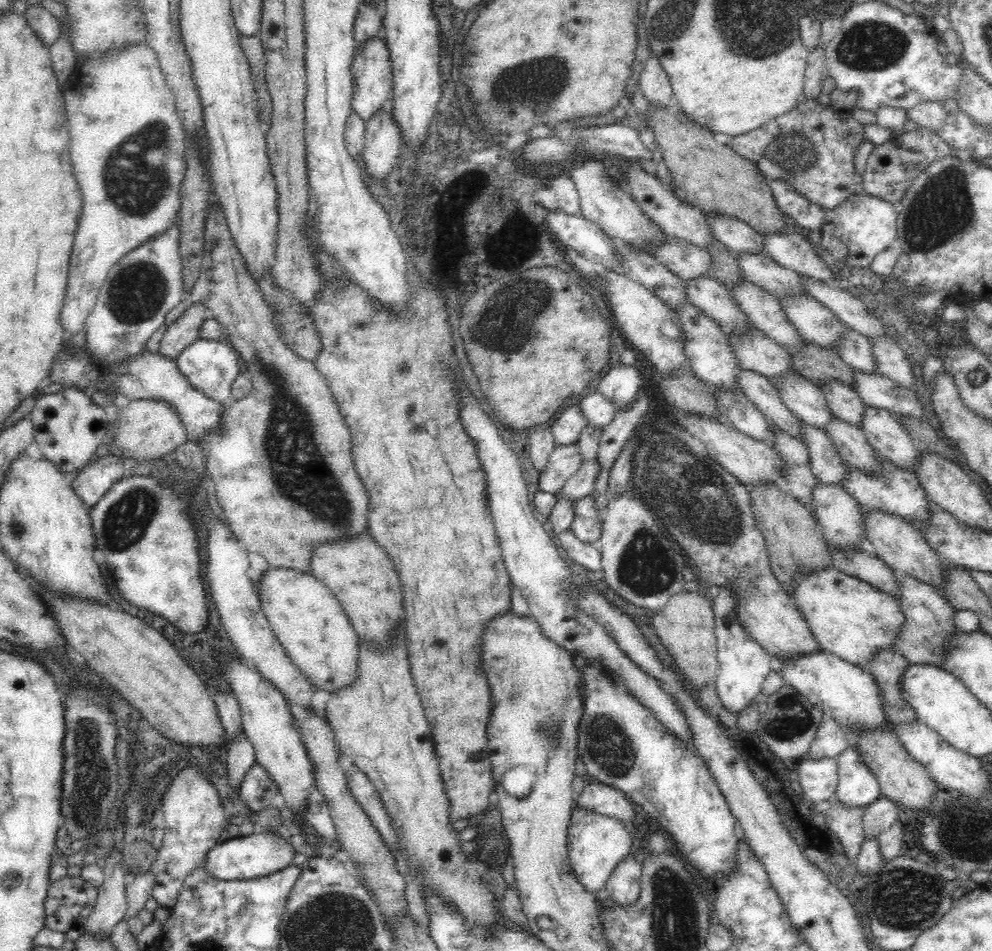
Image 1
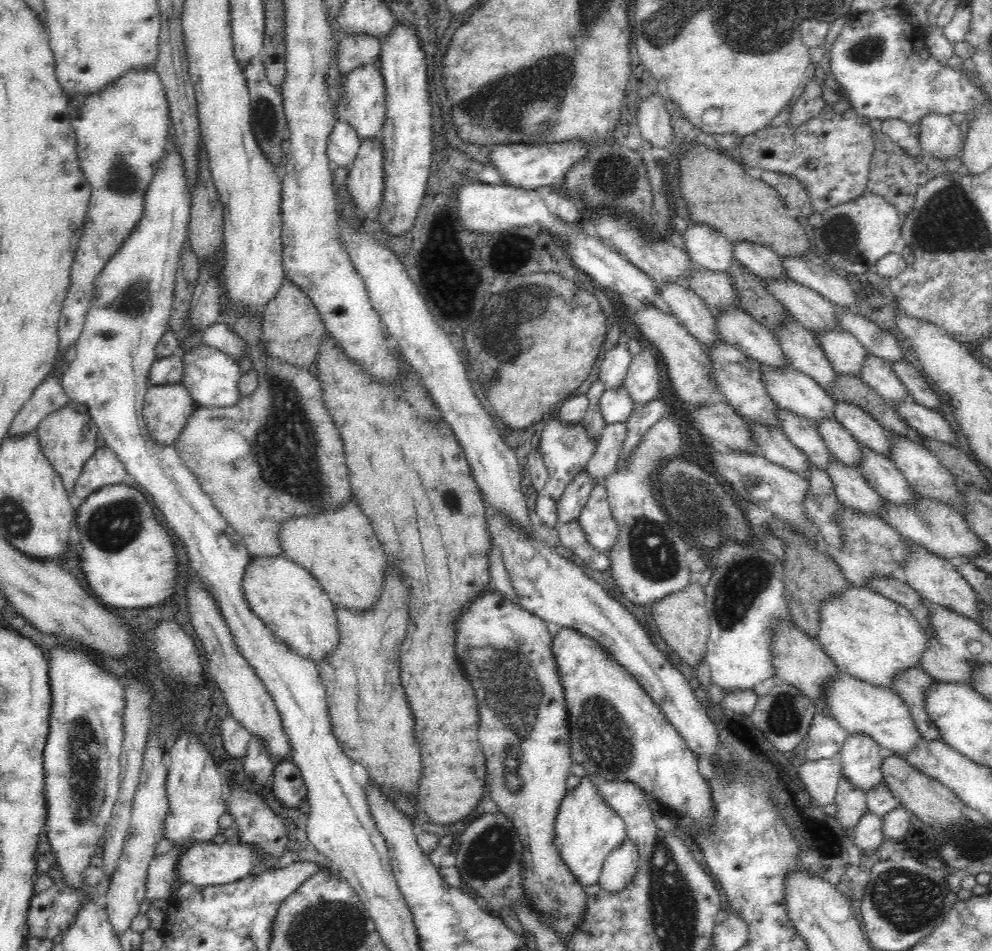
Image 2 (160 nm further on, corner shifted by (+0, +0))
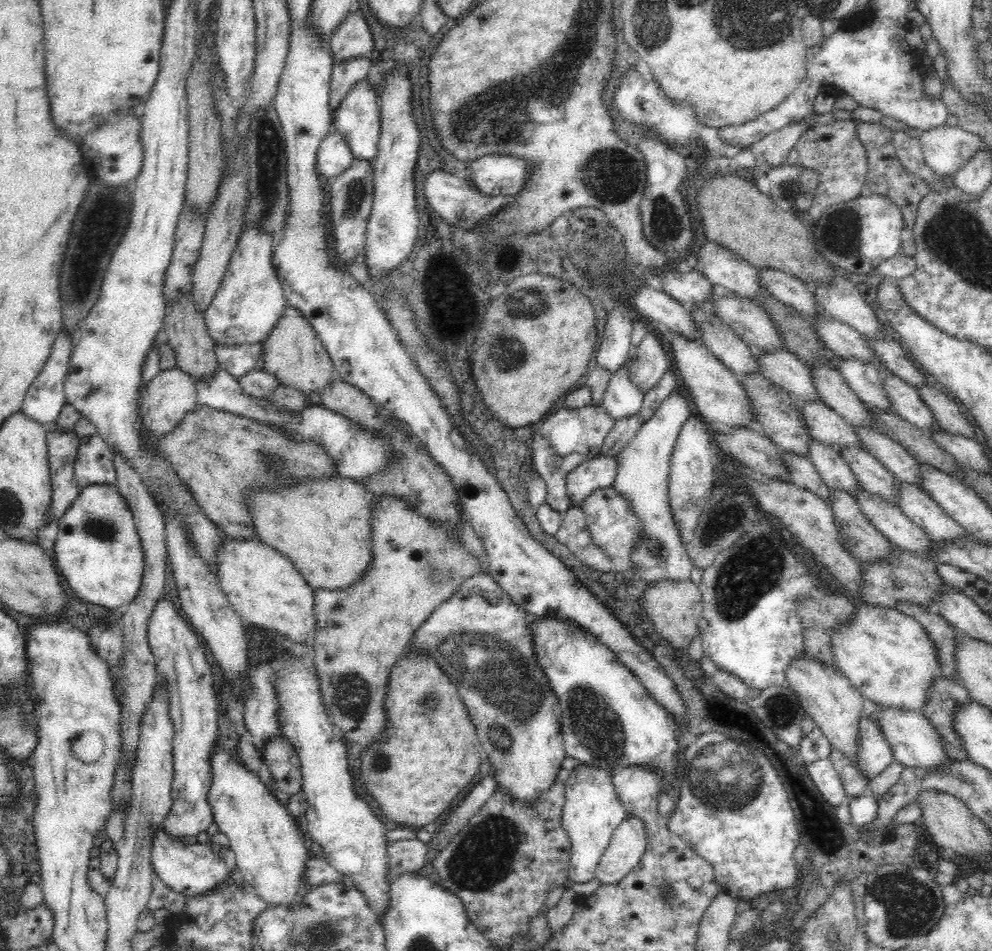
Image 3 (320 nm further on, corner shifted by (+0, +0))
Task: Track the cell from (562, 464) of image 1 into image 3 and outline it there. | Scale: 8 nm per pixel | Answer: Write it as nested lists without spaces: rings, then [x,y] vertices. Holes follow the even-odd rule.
[[[601,402],[588,404],[582,408],[559,407],[557,412],[543,420],[542,426],[532,438],[530,465],[546,483],[545,503],[550,509],[564,515],[572,507],[566,486],[568,474],[579,464],[600,454],[606,435],[617,421],[607,413]]]

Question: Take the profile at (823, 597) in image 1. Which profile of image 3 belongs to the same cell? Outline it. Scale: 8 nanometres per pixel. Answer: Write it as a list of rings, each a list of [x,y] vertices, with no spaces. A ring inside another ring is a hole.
[[[863,600],[858,604],[854,616],[833,631],[832,639],[834,659],[839,671],[865,699],[884,707],[920,711],[923,714],[924,705],[929,697],[929,688],[940,677],[935,675],[937,667],[940,667],[940,661],[933,640],[916,619],[898,609],[884,609],[867,604]]]

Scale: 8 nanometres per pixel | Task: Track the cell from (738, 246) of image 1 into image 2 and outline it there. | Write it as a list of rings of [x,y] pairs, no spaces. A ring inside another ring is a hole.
[[[748,241],[733,244],[735,260],[759,276],[764,282],[790,279],[782,264],[783,258],[766,245],[754,245]]]

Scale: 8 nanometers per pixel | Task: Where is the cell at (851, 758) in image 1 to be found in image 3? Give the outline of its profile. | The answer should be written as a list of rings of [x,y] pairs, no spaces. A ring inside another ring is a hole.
[[[871,715],[861,716],[859,727],[857,766],[873,778],[894,762],[893,750],[880,725]]]

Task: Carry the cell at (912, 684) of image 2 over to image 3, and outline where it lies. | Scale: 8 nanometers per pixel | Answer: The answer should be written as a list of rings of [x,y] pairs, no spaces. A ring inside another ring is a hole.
[[[938,677],[929,688],[929,697],[923,715],[930,719],[939,736],[945,742],[946,752],[955,761],[969,758],[963,742],[953,725],[953,716],[967,704],[973,703],[969,690],[961,684]]]

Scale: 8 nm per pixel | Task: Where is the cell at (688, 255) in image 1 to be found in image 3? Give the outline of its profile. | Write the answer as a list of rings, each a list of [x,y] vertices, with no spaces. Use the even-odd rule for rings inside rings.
[[[716,286],[713,305],[716,317],[731,326],[754,355],[759,356],[760,353],[769,353],[774,349],[787,349],[779,330],[760,305],[719,290]]]

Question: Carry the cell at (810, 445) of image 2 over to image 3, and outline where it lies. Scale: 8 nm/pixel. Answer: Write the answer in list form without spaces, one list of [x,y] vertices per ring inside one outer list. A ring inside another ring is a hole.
[[[816,439],[811,440],[809,447],[809,456],[827,487],[846,491],[856,498],[862,488],[847,460],[842,458],[840,452],[830,445],[822,445]]]

